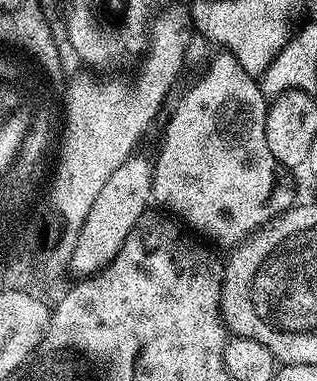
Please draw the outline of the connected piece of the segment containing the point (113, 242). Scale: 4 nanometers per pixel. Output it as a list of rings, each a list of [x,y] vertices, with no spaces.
[[[134,154],[127,162],[123,162],[123,166],[119,166],[119,170],[115,170],[115,174],[111,174],[111,178],[107,178],[95,202],[89,204],[87,218],[78,232],[69,268],[77,271],[76,275],[81,278],[106,268],[115,254],[119,254],[123,242],[127,242],[127,234],[131,234],[134,226],[141,223],[146,215],[145,207],[150,207],[152,199],[153,164],[145,161],[140,154]]]

